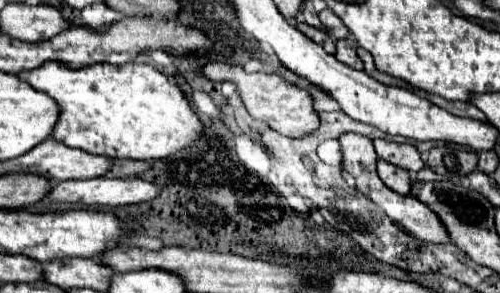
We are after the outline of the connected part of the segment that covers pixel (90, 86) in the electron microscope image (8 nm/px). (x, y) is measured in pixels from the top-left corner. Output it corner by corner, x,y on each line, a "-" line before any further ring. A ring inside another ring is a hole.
45,61
41,67
25,73
21,71
17,77
35,87
37,91
43,91
49,97
53,97
61,107
61,115
53,127
51,137
59,143
65,143
67,147
77,147
87,153
117,159
165,159
173,155
177,149
191,145
193,139
197,139
203,131
201,121
191,109
183,91
151,65
95,63
81,69
71,69
61,61

